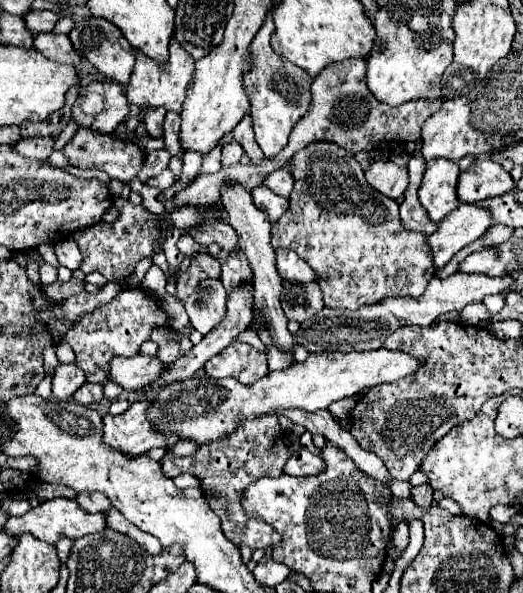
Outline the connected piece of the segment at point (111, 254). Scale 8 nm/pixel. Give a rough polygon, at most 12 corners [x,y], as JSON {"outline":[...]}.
{"outline":[[126,199],[114,223],[72,237],[82,273],[126,281],[164,241],[158,217]]}

